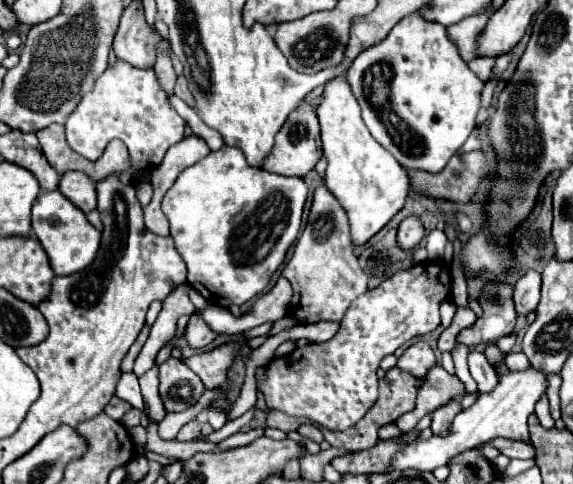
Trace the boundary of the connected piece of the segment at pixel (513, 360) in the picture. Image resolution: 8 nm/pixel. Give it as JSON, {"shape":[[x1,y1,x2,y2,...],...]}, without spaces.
{"shape":[[510,352,510,354,506,356,506,364,508,364,510,370,522,372,522,370,528,370,530,360,524,356,524,352]]}

